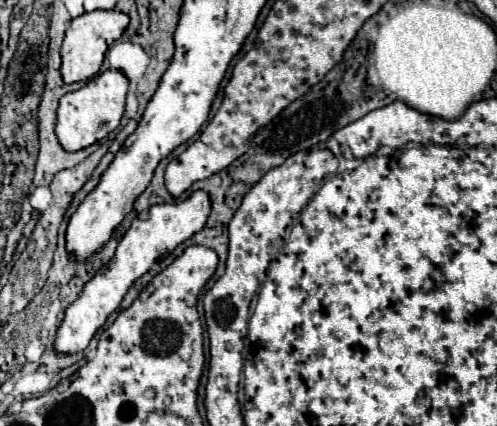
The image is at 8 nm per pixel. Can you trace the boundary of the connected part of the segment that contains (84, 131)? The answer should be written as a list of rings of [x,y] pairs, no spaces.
[[[107,70],[91,80],[77,92],[69,92],[61,98],[57,108],[57,126],[55,136],[59,144],[67,152],[77,152],[81,148],[87,148],[101,138],[105,138],[111,130],[115,130],[123,118],[125,112],[125,94],[129,88],[129,80],[119,70]]]

